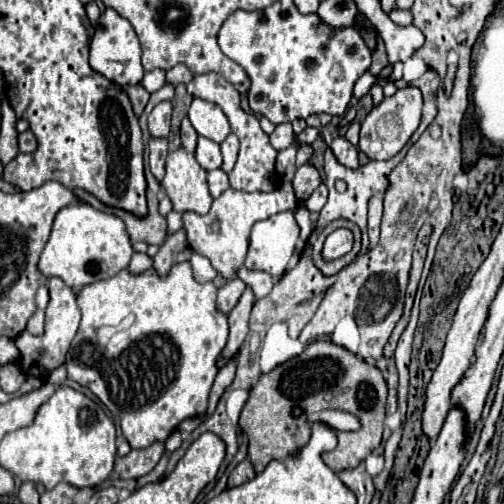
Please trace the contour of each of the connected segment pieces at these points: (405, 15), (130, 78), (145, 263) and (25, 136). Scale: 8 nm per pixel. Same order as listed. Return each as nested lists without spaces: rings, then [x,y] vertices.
[[[396,8],[396,10],[390,12],[390,20],[392,20],[394,24],[398,24],[398,26],[408,26],[408,24],[412,22],[412,14],[410,14],[408,10]]]
[[[106,8],[96,24],[96,30],[94,30],[94,36],[90,42],[90,66],[98,74],[106,76],[108,80],[112,80],[114,84],[124,88],[124,86],[142,82],[144,68],[142,68],[140,56],[142,56],[142,48],[140,48],[140,40],[136,36],[132,24],[126,18],[118,16],[112,8]]]
[[[134,254],[130,264],[128,264],[130,274],[140,274],[140,272],[150,270],[150,268],[152,268],[152,258],[146,256],[146,254]]]
[[[30,130],[18,134],[18,150],[20,152],[34,152],[36,146],[38,146],[38,142],[36,142],[36,138],[34,138],[34,134]]]

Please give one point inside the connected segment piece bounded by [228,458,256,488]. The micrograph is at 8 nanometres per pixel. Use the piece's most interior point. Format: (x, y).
(243, 472)

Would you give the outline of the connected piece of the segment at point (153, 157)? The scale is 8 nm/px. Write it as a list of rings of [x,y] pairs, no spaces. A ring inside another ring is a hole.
[[[150,138],[148,150],[150,150],[150,170],[160,182],[164,176],[164,160],[168,156],[168,141],[166,138]]]

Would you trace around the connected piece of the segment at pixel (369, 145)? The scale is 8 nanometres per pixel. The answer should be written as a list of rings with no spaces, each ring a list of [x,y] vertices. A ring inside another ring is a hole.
[[[406,86],[406,88],[396,90],[394,96],[384,98],[378,106],[374,106],[368,112],[366,120],[362,122],[362,130],[360,130],[360,150],[372,160],[390,160],[404,148],[404,144],[410,140],[410,136],[418,128],[420,114],[422,114],[420,88]]]

